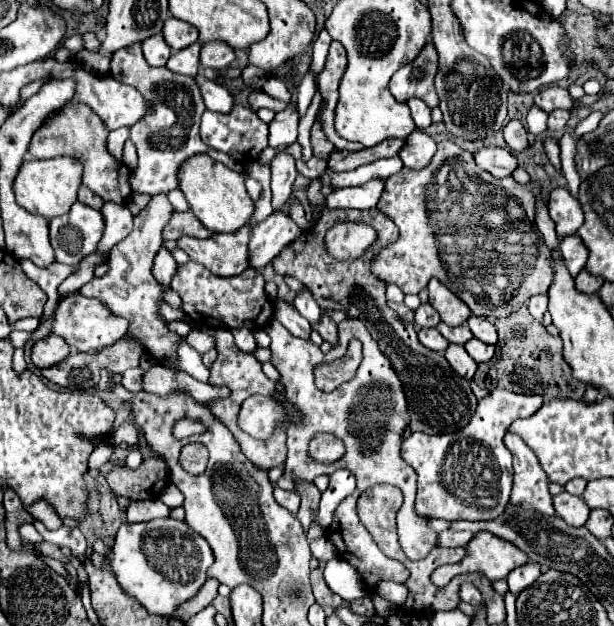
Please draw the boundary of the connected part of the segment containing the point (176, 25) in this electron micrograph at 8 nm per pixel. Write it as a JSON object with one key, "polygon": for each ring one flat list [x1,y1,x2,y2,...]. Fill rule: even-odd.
{"polygon":[[169,17,165,21,165,27,163,27,163,37,167,41,167,45,173,49,173,51,179,51,179,49,185,49,189,47,191,43,197,41,199,33,193,25,181,21,181,19,175,19,175,17]]}

